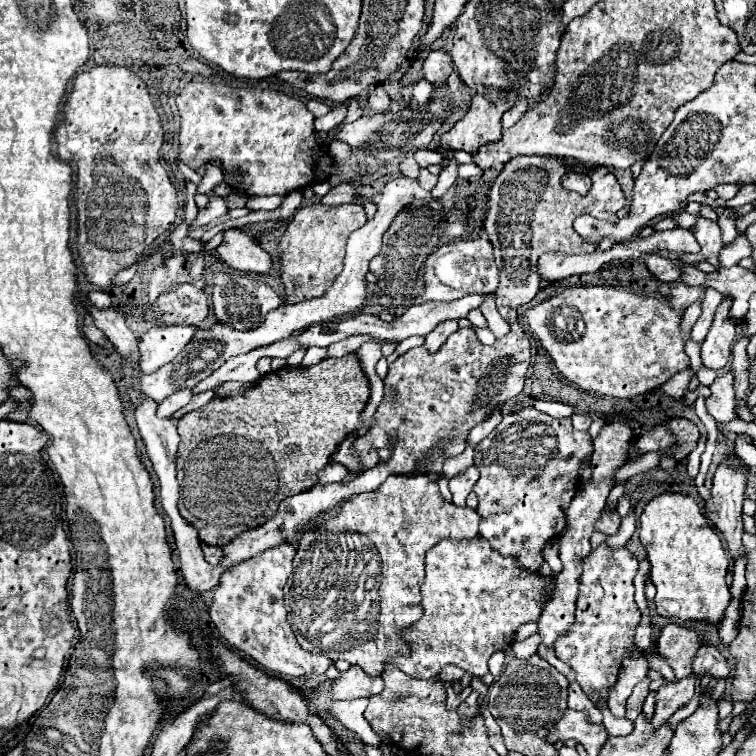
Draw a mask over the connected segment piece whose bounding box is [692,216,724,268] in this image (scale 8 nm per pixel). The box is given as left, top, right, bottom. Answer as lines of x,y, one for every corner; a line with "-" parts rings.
698,218
698,222
692,226
692,232
698,240
698,244
702,246
702,254
704,258
714,264
718,268
718,252
722,250
724,242
722,242
722,232
718,228
718,224
714,220
708,218

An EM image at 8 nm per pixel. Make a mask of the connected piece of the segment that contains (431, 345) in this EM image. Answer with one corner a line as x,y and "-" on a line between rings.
446,320
446,322
440,322
428,336
426,336
426,344
424,348
430,350
430,352
436,352
450,334
454,334
458,330
458,322
456,320

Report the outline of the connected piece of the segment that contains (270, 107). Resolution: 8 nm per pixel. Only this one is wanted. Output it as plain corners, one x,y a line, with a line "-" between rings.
190,82
176,96
176,110
180,116
180,152
182,162
192,170
208,164
210,158
220,158
224,162
224,172
238,168
244,172
242,180
234,184
236,192
242,196
286,196
294,190
304,190
318,180
326,180
336,174
336,166
328,150
314,140
314,116
308,112
306,104
298,98
284,96
274,90
260,88
230,88
226,84
212,82

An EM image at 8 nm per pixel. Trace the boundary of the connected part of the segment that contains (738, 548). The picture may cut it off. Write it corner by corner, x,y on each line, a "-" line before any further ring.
730,454
716,470
712,478
712,488
710,488
710,498
706,500
706,516
710,522
720,530
720,534
726,540
728,554
732,560
738,556
744,556
744,546
742,546
742,500
744,500
744,472
740,470
730,470
728,460
736,458

